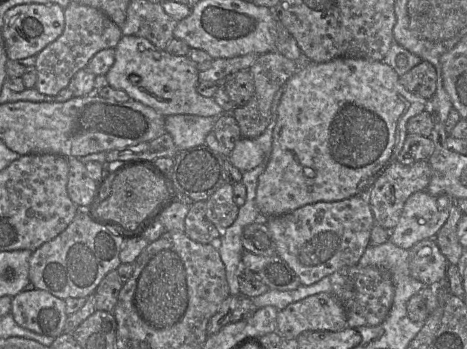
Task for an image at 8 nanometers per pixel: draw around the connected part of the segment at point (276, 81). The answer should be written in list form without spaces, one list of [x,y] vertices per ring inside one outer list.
[[[277,51],[268,52],[258,56],[249,68],[254,79],[254,94],[250,101],[241,107],[235,107],[231,114],[243,138],[256,139],[267,128],[271,118],[271,104],[275,93],[297,72],[296,61],[290,60]]]

